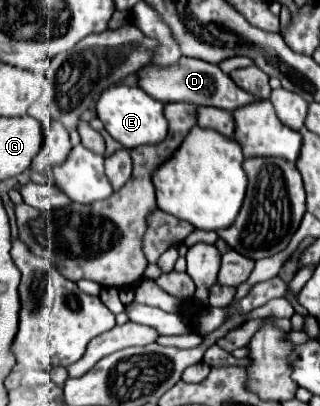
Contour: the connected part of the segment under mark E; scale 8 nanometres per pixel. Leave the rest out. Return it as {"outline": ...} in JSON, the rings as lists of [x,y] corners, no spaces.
{"outline":[[[124,83],[108,87],[96,101],[96,115],[102,121],[104,129],[112,135],[112,139],[116,139],[126,149],[132,149],[138,145],[156,145],[160,141],[164,141],[164,137],[168,133],[164,105],[160,101],[152,99],[140,87],[130,87]]]}

